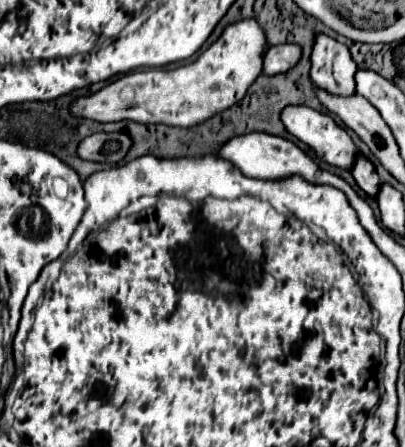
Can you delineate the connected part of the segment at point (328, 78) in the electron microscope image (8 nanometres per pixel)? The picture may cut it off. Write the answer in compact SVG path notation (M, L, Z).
M320 34L314 40L312 52L312 82L334 96L354 96L356 94L356 62L344 44Z

